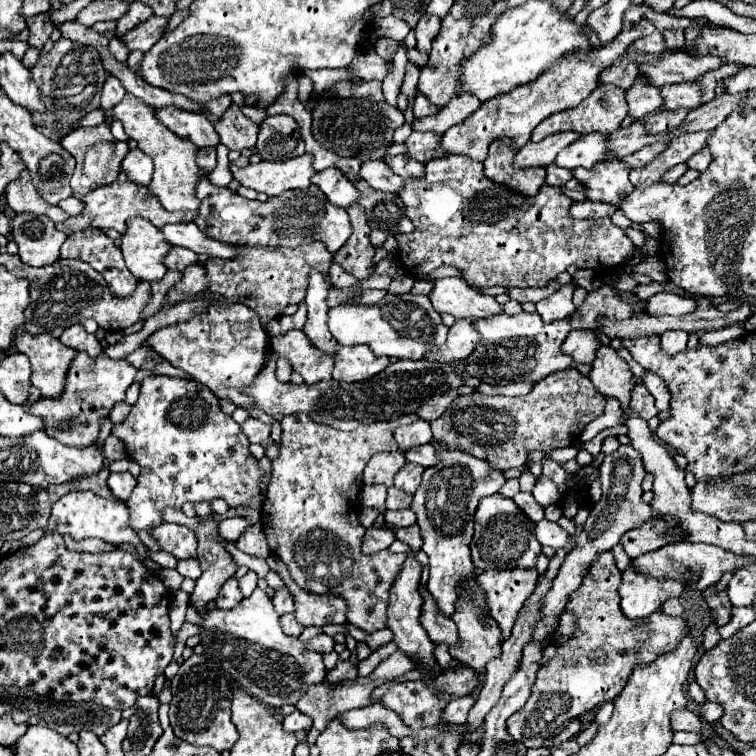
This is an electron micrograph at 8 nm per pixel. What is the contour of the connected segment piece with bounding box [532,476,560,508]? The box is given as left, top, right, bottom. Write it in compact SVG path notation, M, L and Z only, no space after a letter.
M544 476L538 478L532 494L534 494L534 498L536 498L544 508L550 506L550 504L556 504L556 502L560 500L560 498L558 498L558 488L554 488Z

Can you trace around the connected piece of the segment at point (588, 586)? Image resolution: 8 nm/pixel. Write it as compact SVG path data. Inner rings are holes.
M606 552L602 560L592 564L586 580L582 580L582 588L570 596L570 604L566 604L566 608L578 616L578 632L558 648L558 654L546 666L538 670L538 680L530 700L507 720L508 733L515 742L524 744L526 748L540 748L558 726L578 718L606 700L614 700L626 686L634 664L648 664L660 654L670 652L670 648L674 648L684 636L686 620L666 616L660 610L643 622L626 620L620 610L620 584L620 570L614 564L612 552Z

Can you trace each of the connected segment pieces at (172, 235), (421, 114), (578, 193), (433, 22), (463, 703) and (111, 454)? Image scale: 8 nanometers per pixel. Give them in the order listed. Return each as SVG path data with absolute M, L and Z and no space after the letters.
M194 222L188 224L166 224L162 228L162 234L170 246L184 246L196 254L208 254L208 256L222 256L230 258L234 254L234 248L208 238L204 232L198 230Z
M422 94L416 96L416 102L414 102L414 118L416 120L432 116L436 112L438 112L438 108L434 108L434 104L430 104L430 100L426 100L426 96L422 96Z
M572 178L570 182L566 182L566 184L562 186L562 192L566 192L566 196L570 196L572 200L586 200L584 184L580 184L576 178Z
M424 14L420 18L420 22L416 24L414 32L416 32L416 40L418 40L418 50L428 54L430 52L430 44L434 40L434 34L438 34L438 28L440 28L440 18L438 16L432 16L432 14Z
M462 696L460 700L452 700L442 712L442 722L446 722L446 724L462 724L462 722L466 722L468 708L472 704L474 704L474 700L470 700L470 696Z
M108 436L108 440L104 442L104 450L106 450L106 460L120 460L127 455L124 452L124 444L116 436Z

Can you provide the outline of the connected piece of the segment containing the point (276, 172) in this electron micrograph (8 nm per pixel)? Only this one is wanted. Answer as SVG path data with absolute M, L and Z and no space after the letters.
M312 154L298 156L286 162L258 162L248 164L246 168L238 168L230 164L232 176L246 188L254 188L256 192L264 192L268 196L278 196L286 190L306 190L310 188L310 180L316 174L312 166Z

